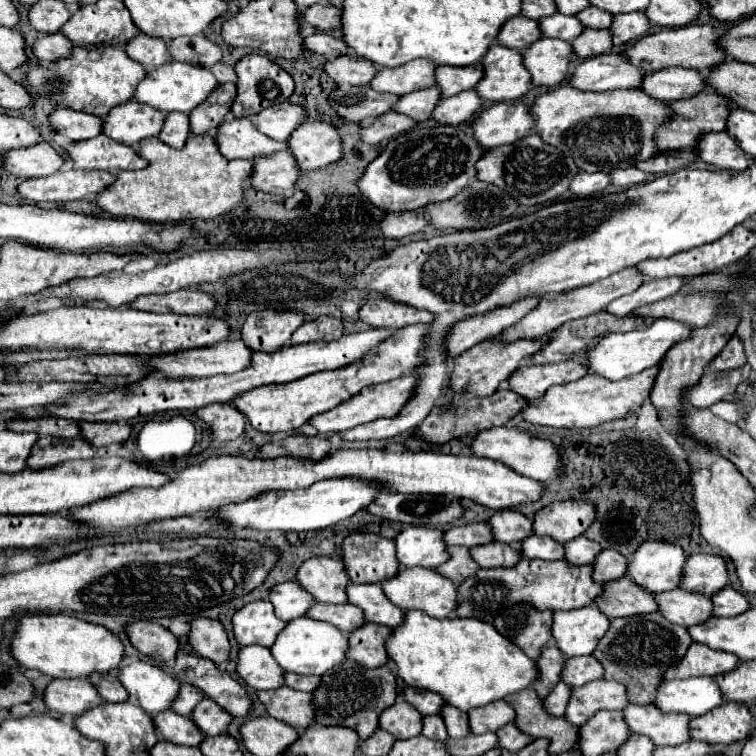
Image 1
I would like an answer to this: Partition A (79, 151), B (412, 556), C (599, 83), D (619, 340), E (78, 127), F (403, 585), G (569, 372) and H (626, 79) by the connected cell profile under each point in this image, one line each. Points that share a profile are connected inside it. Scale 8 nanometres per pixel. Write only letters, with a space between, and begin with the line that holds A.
A
B
C H
D
E
F
G

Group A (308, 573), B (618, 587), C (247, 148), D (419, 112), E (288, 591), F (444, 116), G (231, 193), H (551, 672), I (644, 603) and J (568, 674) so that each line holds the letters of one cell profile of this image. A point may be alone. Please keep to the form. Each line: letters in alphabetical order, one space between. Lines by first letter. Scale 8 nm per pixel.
A
B I
C
D
E
F
G
H
J

